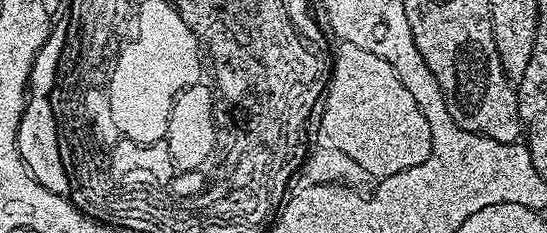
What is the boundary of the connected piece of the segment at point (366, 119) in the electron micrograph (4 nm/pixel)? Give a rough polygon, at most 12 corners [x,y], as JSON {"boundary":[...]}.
{"boundary":[[342,42],[328,146],[370,178],[420,166],[432,131],[394,65]]}

